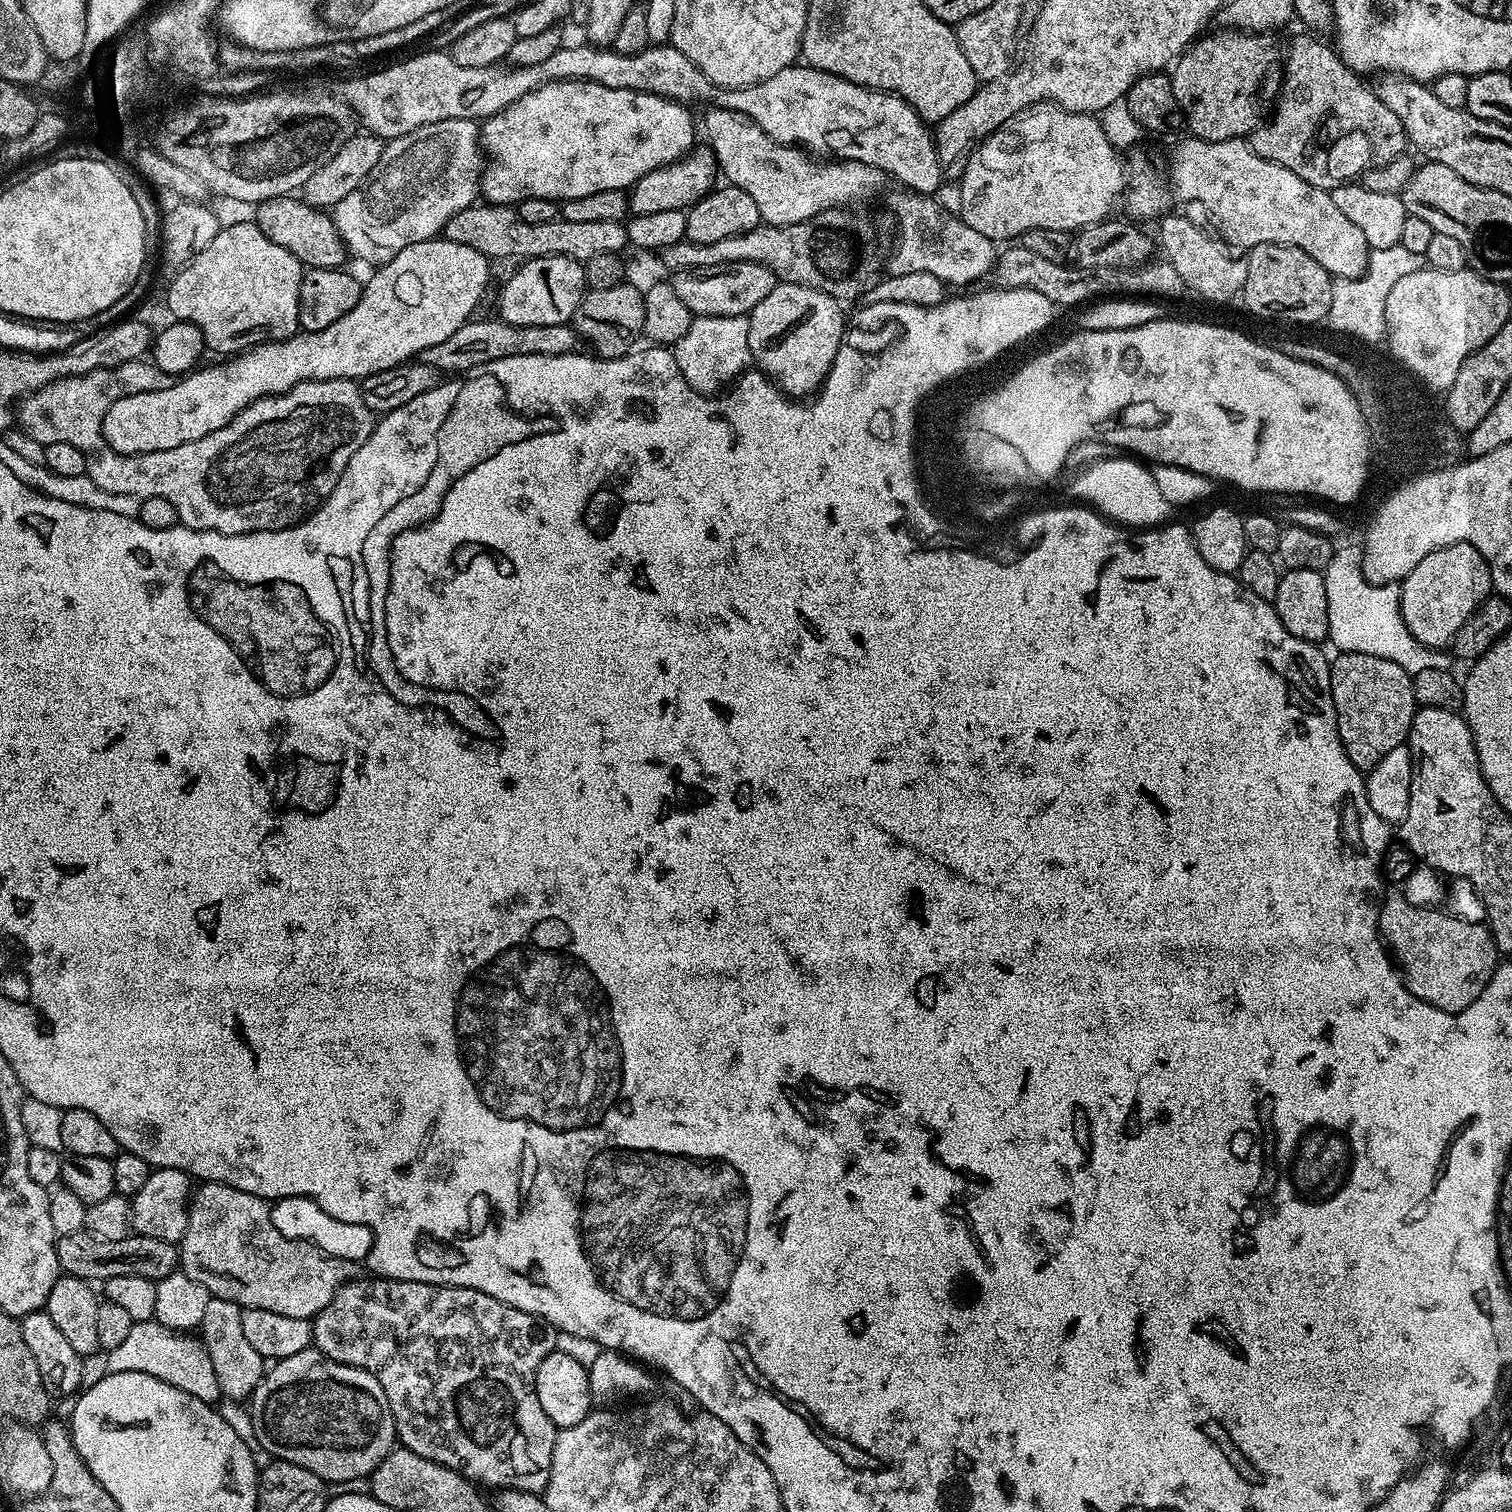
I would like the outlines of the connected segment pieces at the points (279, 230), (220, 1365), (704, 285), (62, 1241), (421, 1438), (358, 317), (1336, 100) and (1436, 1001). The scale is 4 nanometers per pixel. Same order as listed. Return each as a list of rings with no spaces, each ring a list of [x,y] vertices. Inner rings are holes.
[[[289,194],[263,200],[255,209],[255,223],[259,224],[262,234],[270,238],[270,242],[278,242],[282,250],[290,250],[290,254],[298,257],[305,269],[345,267],[344,259],[349,259],[350,253],[342,234],[338,234],[338,226],[331,215],[323,208],[316,208],[303,198]]]
[[[213,1298],[206,1302],[206,1318],[202,1325],[202,1344],[207,1349],[210,1362],[213,1363],[221,1393],[228,1398],[248,1398],[255,1392],[264,1378],[266,1361],[250,1346],[246,1333],[242,1331],[242,1309],[239,1304],[229,1300]]]
[[[730,262],[722,266],[706,266],[705,268],[691,268],[688,272],[677,272],[671,277],[670,283],[686,302],[693,317],[698,316],[747,316],[774,290],[777,278],[765,264],[754,262]]]
[[[86,1231],[66,1234],[57,1239],[56,1254],[61,1273],[77,1276],[78,1279],[89,1282],[103,1282],[110,1278],[118,1278],[118,1274],[135,1274],[138,1278],[157,1281],[166,1278],[178,1268],[176,1244],[135,1234],[118,1238],[118,1242],[98,1242],[98,1238],[94,1238]]]
[[[357,1278],[349,1284],[344,1284],[334,1294],[330,1306],[326,1306],[314,1317],[312,1343],[316,1351],[321,1352],[323,1356],[329,1356],[334,1362],[342,1362],[346,1366],[372,1372],[374,1378],[378,1378],[390,1402],[390,1410],[394,1414],[399,1443],[414,1454],[430,1462],[438,1462],[442,1466],[453,1468],[459,1476],[464,1476],[473,1484],[483,1486],[485,1489],[486,1487],[492,1488],[491,1490],[517,1488],[523,1492],[543,1493],[550,1478],[550,1462],[554,1458],[554,1442],[558,1429],[550,1422],[550,1418],[546,1418],[546,1410],[542,1410],[542,1402],[538,1402],[536,1371],[538,1366],[542,1366],[542,1358],[556,1351],[556,1329],[540,1316],[526,1314],[514,1306],[506,1306],[498,1302],[498,1298],[490,1294],[482,1294],[476,1288],[449,1288],[413,1280],[371,1279]]]
[[[443,238],[414,242],[414,246],[406,246],[406,250],[402,250],[402,254],[398,254],[390,263],[379,265],[373,271],[376,273],[369,278],[368,284],[366,280],[366,283],[363,285],[358,298],[358,306],[354,306],[354,310],[350,310],[350,314],[342,314],[342,318],[338,318],[338,322],[334,322],[334,326],[326,326],[326,330],[318,330],[317,332],[301,331],[299,334],[291,336],[289,340],[273,340],[267,344],[257,344],[255,348],[249,348],[233,355],[231,358],[225,359],[228,360],[225,364],[214,364],[210,368],[204,368],[205,366],[197,367],[189,372],[188,375],[179,377],[173,383],[176,384],[173,388],[156,388],[157,386],[152,386],[147,390],[141,390],[138,394],[130,394],[126,398],[118,398],[118,402],[114,402],[114,406],[110,406],[110,410],[106,410],[106,418],[104,419],[104,437],[106,442],[114,451],[121,452],[127,456],[139,456],[142,452],[174,450],[186,442],[194,442],[195,440],[206,438],[214,430],[222,430],[222,426],[229,424],[246,406],[250,406],[256,400],[261,400],[263,396],[279,396],[282,392],[288,392],[301,380],[359,381],[370,374],[378,374],[382,370],[390,370],[391,368],[397,368],[400,364],[407,364],[413,358],[419,357],[420,353],[425,352],[430,346],[438,346],[438,342],[446,342],[446,338],[450,338],[450,334],[454,334],[454,330],[458,330],[463,324],[473,319],[475,312],[472,311],[479,306],[480,299],[483,298],[484,291],[488,288],[488,264],[490,265],[489,257],[478,254],[478,250],[470,250],[470,246],[458,246],[458,242],[450,242]]]
[[[1304,34],[1308,36],[1296,36],[1292,40],[1292,45],[1286,48],[1286,64],[1288,60],[1288,73],[1284,76],[1284,93],[1280,96],[1280,105],[1276,108],[1276,113],[1272,116],[1272,121],[1261,123],[1256,131],[1251,133],[1250,143],[1252,149],[1256,151],[1262,158],[1278,162],[1282,166],[1286,166],[1286,170],[1294,170],[1294,174],[1298,174],[1298,178],[1302,178],[1305,184],[1331,190],[1337,188],[1339,184],[1352,182],[1361,174],[1368,171],[1369,168],[1390,162],[1394,158],[1405,155],[1406,149],[1409,147],[1410,141],[1407,132],[1404,131],[1404,124],[1398,118],[1398,114],[1394,114],[1394,110],[1390,110],[1390,106],[1386,106],[1386,102],[1382,102],[1382,98],[1378,98],[1378,94],[1371,87],[1368,88],[1363,84],[1361,77],[1353,72],[1343,60],[1340,59],[1340,53],[1336,51],[1331,43],[1323,44],[1320,40],[1315,40],[1315,35]]]
[[[1397,887],[1387,892],[1379,910],[1381,939],[1402,964],[1405,984],[1416,998],[1456,1015],[1480,997],[1498,963],[1492,933],[1485,923],[1468,923],[1440,908],[1412,905]]]

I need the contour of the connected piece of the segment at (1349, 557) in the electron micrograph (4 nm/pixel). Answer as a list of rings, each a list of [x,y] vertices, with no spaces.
[[[1361,545],[1337,547],[1323,573],[1326,582],[1328,640],[1336,650],[1374,654],[1374,658],[1393,660],[1409,674],[1415,674],[1418,670],[1449,667],[1447,651],[1427,648],[1412,637],[1408,623],[1400,612],[1400,584],[1373,584],[1364,577],[1364,548]]]

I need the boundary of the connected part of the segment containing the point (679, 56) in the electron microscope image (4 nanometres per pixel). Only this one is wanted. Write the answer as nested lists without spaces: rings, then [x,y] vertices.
[[[587,42],[581,44],[565,43],[558,50],[554,50],[554,54],[550,58],[545,58],[543,62],[537,62],[534,66],[505,66],[503,63],[491,64],[489,68],[467,68],[466,66],[458,66],[458,62],[454,62],[454,58],[444,50],[431,50],[432,52],[424,52],[421,56],[412,56],[409,60],[404,60],[401,64],[392,64],[389,68],[384,68],[381,72],[372,72],[369,76],[356,76],[353,80],[348,80],[338,89],[339,95],[346,101],[358,117],[359,123],[363,125],[367,131],[383,138],[385,141],[398,138],[402,134],[410,134],[414,130],[418,130],[422,126],[430,126],[434,122],[442,122],[450,118],[466,118],[467,120],[476,120],[477,118],[487,118],[498,114],[502,110],[506,110],[506,106],[510,106],[514,102],[518,102],[522,98],[526,98],[526,94],[530,94],[530,90],[538,90],[538,86],[549,84],[555,80],[589,80],[598,86],[610,86],[614,90],[634,90],[635,92],[649,92],[655,96],[661,96],[667,100],[674,100],[678,104],[692,106],[695,100],[705,100],[703,103],[708,106],[717,108],[725,108],[726,110],[734,110],[738,114],[746,114],[752,120],[752,123],[757,124],[762,130],[766,130],[766,134],[770,138],[774,138],[779,144],[790,144],[799,146],[801,149],[807,150],[809,153],[815,154],[820,158],[835,158],[837,160],[853,160],[854,162],[866,162],[870,166],[874,166],[878,170],[882,170],[889,177],[892,176],[896,180],[901,180],[904,183],[905,189],[921,194],[936,194],[940,188],[940,172],[942,176],[942,165],[940,163],[940,152],[936,148],[936,137],[933,129],[924,123],[924,120],[915,110],[910,107],[901,96],[894,96],[890,92],[878,92],[874,88],[863,88],[849,80],[843,80],[837,76],[831,76],[828,72],[820,72],[816,68],[807,66],[793,66],[786,70],[778,70],[778,74],[774,74],[774,78],[766,78],[757,84],[751,84],[745,88],[719,88],[717,84],[712,84],[710,78],[706,78],[706,74],[702,74],[702,70],[698,70],[698,66],[694,66],[694,62],[690,62],[690,58],[686,58],[686,54],[682,54],[682,50],[673,48],[671,43],[664,43],[659,46],[649,46],[644,48],[638,54],[618,54],[611,47],[597,46]]]

